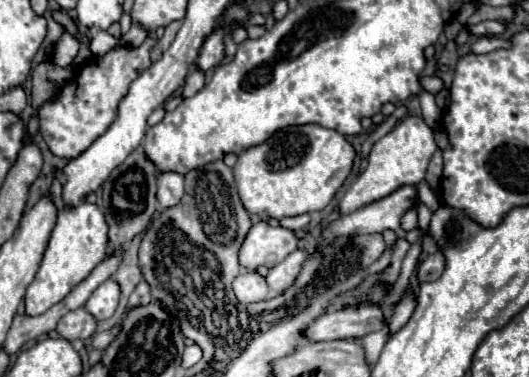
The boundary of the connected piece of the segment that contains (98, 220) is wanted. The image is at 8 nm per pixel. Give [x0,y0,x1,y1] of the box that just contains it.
[26,178,110,315]

